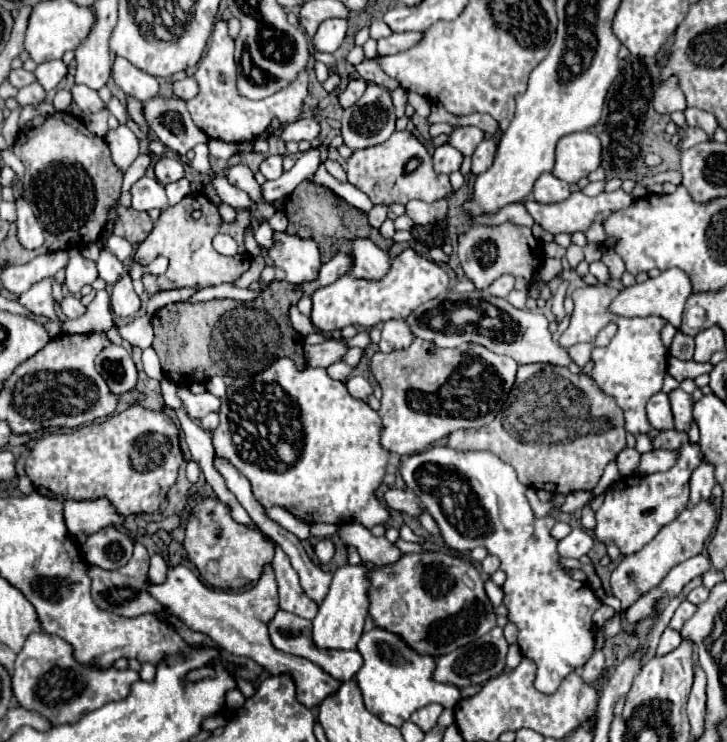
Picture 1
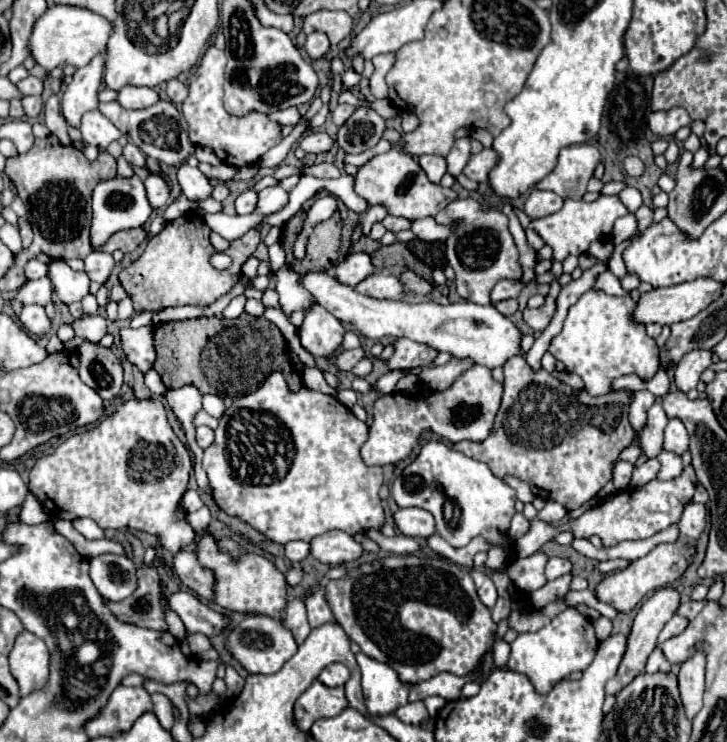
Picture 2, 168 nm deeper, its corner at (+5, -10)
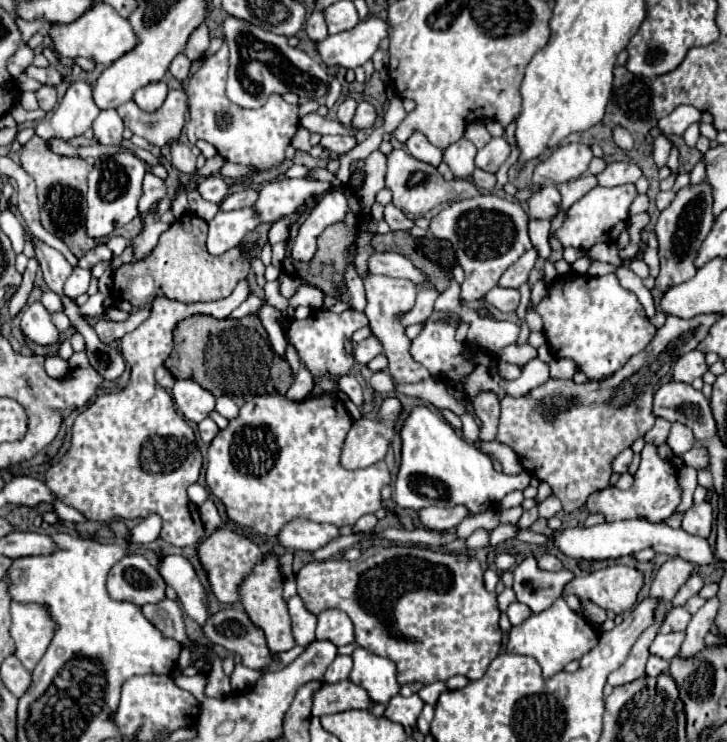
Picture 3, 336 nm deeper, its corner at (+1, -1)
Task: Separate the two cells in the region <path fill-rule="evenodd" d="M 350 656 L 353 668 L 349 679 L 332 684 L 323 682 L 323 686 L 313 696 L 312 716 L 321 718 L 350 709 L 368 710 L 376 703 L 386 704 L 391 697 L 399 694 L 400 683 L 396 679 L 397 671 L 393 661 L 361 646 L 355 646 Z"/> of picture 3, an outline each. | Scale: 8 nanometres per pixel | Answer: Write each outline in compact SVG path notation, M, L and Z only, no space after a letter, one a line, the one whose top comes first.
M355 646L350 656L353 668L349 679L365 689L371 700L386 704L391 697L399 694L400 683L396 679L397 671L393 661L361 646Z
M350 679L338 683L325 683L313 696L312 716L342 713L350 709L368 710L376 705L365 689L355 685Z

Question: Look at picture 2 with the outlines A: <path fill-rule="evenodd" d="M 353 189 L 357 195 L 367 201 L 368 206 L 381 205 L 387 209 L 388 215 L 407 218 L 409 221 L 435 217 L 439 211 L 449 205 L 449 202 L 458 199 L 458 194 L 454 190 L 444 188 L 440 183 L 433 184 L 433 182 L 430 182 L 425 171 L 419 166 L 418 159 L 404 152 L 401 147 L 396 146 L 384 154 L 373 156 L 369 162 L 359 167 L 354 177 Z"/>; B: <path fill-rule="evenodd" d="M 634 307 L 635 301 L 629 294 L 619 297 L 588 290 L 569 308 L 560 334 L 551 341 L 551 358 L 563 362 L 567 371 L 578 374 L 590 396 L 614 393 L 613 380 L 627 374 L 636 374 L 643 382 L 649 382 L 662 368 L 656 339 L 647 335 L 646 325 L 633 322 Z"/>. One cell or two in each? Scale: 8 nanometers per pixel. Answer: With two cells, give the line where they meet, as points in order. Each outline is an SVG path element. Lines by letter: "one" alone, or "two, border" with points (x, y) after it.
A: one
B: one

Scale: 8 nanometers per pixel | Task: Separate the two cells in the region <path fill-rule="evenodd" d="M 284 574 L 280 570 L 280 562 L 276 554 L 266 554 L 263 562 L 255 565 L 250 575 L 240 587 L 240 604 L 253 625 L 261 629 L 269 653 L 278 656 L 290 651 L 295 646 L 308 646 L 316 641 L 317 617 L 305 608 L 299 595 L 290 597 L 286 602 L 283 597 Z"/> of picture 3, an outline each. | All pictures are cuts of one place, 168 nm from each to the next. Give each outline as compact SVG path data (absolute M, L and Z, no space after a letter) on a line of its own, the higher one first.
M266 554L263 562L255 565L250 575L240 587L240 604L253 625L261 629L269 653L278 656L296 646L292 634L292 622L288 612L288 602L283 597L284 574L280 570L280 562L276 554Z
M299 595L290 597L288 612L292 622L292 634L296 646L308 646L316 641L317 617L305 608Z

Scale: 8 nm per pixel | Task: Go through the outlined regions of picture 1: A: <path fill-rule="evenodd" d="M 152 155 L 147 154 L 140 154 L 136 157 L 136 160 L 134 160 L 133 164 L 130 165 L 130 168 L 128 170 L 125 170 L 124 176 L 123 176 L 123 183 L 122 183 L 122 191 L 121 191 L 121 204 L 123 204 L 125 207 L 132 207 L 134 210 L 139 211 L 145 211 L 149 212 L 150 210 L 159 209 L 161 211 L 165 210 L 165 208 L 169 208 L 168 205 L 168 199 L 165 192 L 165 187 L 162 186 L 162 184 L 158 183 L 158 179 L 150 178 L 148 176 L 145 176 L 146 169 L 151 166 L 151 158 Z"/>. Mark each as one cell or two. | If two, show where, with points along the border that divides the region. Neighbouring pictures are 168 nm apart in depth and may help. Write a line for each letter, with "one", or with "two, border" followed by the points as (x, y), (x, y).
A: two, border (144, 176), (142, 175), (129, 188), (130, 205)

